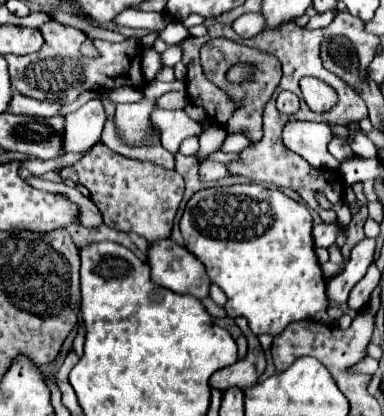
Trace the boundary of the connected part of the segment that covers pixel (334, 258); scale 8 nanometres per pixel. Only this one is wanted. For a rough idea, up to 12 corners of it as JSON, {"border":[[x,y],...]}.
{"border":[[336,244],[328,247],[329,259],[321,265],[324,277],[338,275],[344,258]]}

